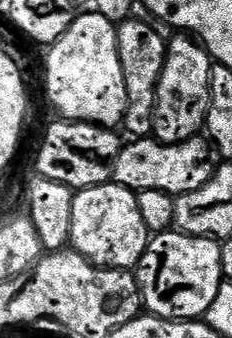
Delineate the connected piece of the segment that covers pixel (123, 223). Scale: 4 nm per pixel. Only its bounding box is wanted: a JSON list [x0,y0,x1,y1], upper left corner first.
[70,181,150,271]

